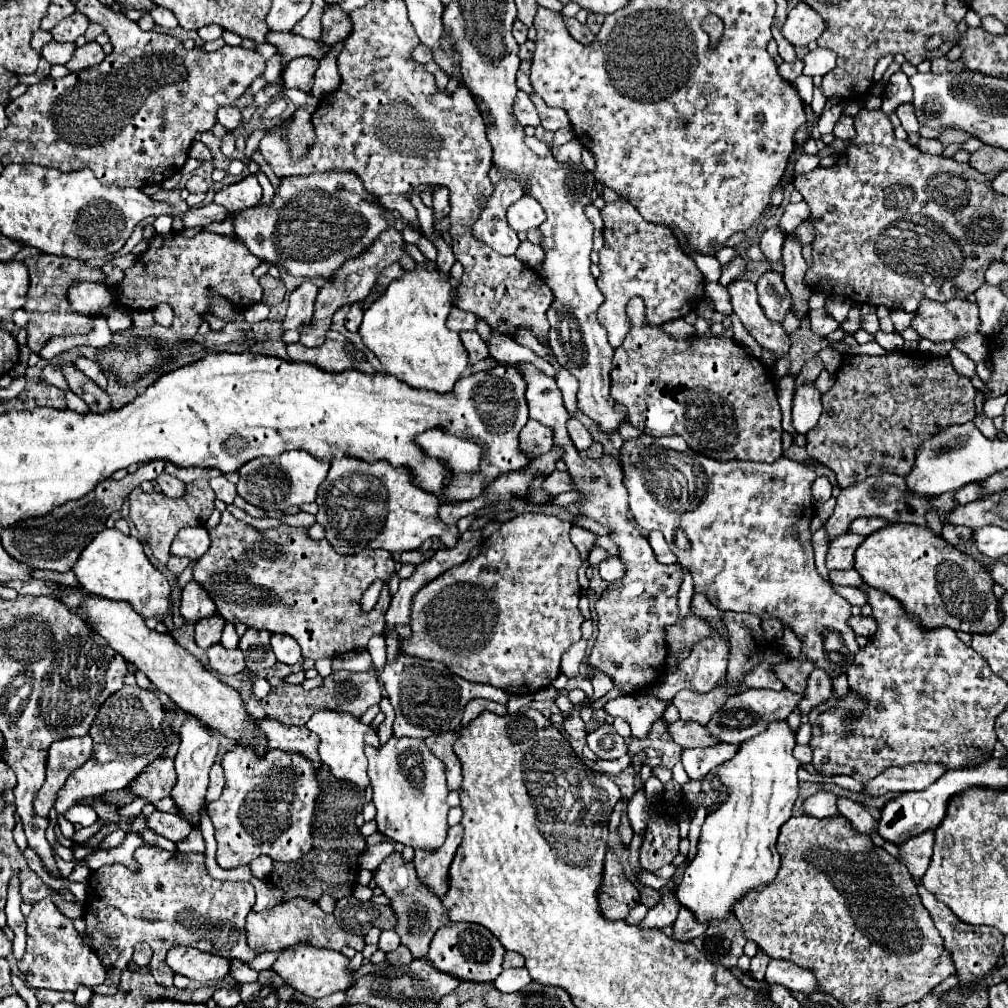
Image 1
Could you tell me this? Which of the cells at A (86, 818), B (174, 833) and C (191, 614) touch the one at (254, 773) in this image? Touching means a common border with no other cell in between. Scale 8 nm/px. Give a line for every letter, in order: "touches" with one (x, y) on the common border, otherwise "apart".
A: apart
B: apart
C: apart

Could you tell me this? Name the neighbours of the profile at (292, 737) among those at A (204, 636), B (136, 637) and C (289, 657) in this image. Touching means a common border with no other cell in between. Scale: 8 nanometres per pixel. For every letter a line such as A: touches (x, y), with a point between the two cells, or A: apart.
A: apart
B: touches (262, 732)
C: apart

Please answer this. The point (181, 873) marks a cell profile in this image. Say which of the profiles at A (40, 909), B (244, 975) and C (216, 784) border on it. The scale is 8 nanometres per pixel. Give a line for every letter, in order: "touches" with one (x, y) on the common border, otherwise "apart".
A: touches (100, 962)
B: touches (238, 959)
C: apart

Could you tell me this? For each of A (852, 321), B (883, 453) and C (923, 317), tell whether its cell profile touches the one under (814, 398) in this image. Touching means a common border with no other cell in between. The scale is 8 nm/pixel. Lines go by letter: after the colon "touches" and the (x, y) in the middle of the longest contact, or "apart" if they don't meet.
A: apart
B: touches (819, 416)
C: apart

